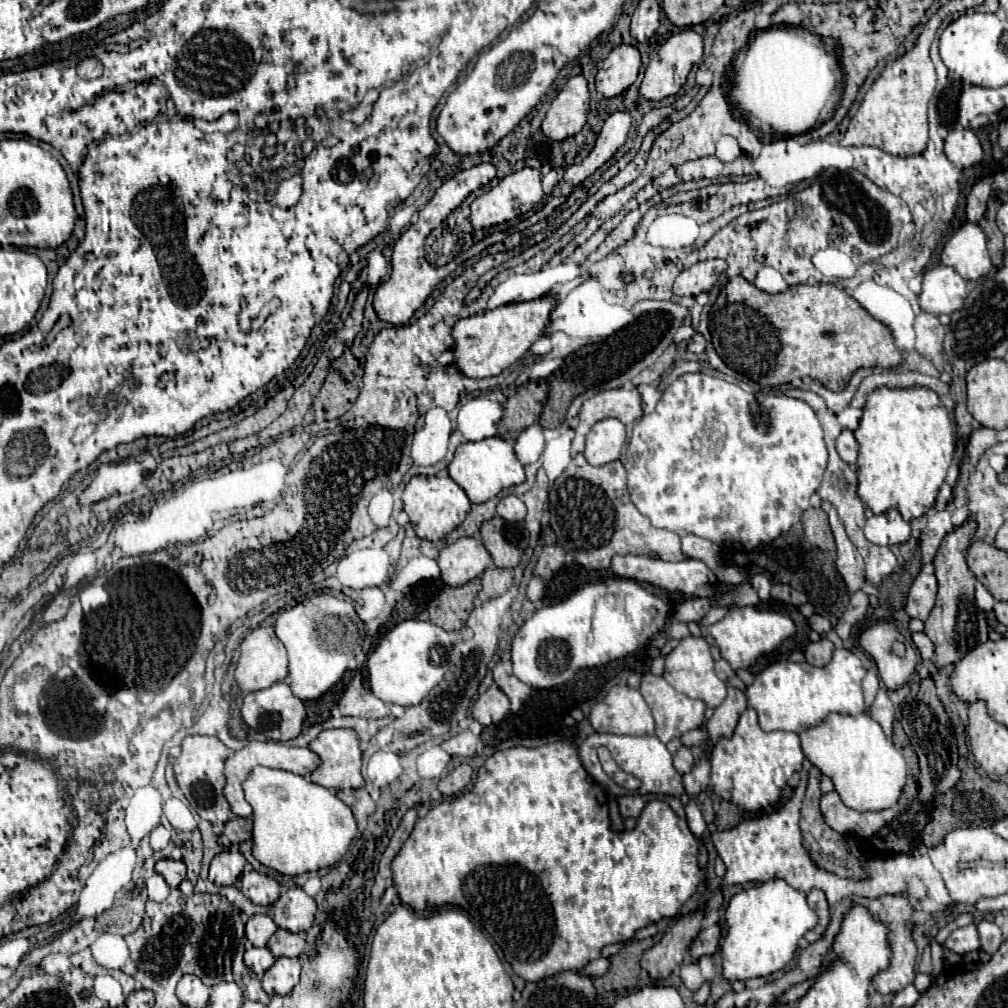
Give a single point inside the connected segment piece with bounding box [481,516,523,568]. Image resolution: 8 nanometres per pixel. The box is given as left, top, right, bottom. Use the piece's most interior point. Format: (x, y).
(505, 555)

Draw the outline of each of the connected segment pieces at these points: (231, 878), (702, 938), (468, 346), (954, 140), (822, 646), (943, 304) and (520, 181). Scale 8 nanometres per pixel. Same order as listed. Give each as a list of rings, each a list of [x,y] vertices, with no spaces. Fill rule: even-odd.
[[[235,846],[231,850],[225,850],[213,858],[209,866],[209,880],[217,886],[233,886],[241,878],[245,862],[245,856]]]
[[[711,924],[711,926],[707,926],[705,930],[701,930],[699,932],[699,936],[693,940],[693,944],[691,944],[691,958],[693,960],[699,960],[701,956],[705,956],[705,954],[713,954],[715,950],[717,950],[717,946],[719,946],[719,940],[721,940],[721,928],[719,928],[719,924]]]
[[[543,296],[527,302],[513,302],[483,314],[459,320],[453,328],[455,340],[455,360],[453,364],[469,378],[497,376],[511,364],[515,364],[549,328],[551,312],[555,310],[555,298]]]
[[[951,130],[945,140],[945,154],[957,168],[969,168],[983,160],[983,148],[973,130]]]
[[[821,638],[819,642],[813,642],[807,646],[805,650],[805,658],[811,666],[817,666],[817,668],[823,668],[829,664],[833,656],[833,644],[827,640],[827,638]]]
[[[939,264],[923,276],[923,292],[919,306],[935,316],[953,314],[961,310],[967,298],[965,280],[949,266]]]
[[[523,168],[515,174],[509,174],[505,176],[495,188],[491,188],[489,192],[477,196],[473,202],[471,202],[471,224],[475,230],[481,230],[481,228],[491,228],[495,224],[501,224],[501,222],[509,222],[529,210],[533,210],[543,198],[543,190],[541,190],[541,174],[539,170],[533,170],[533,168]]]

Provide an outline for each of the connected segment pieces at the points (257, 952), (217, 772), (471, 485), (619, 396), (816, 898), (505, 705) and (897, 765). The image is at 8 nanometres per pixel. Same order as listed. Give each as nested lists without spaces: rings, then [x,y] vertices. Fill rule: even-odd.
[[[249,946],[247,952],[245,952],[245,966],[249,970],[253,970],[255,974],[263,974],[265,970],[269,970],[273,966],[275,958],[273,954],[269,954],[267,948],[255,948],[255,946]]]
[[[187,736],[183,740],[181,756],[175,760],[175,778],[191,808],[211,824],[225,824],[229,820],[231,808],[227,798],[223,796],[225,774],[223,762],[229,758],[231,750],[215,736]]]
[[[485,438],[477,442],[465,442],[455,450],[455,458],[449,464],[449,476],[467,492],[473,504],[483,504],[495,498],[501,490],[525,482],[525,470],[515,456],[513,444],[503,438]]]
[[[633,386],[631,390],[627,388],[615,388],[615,390],[603,390],[599,394],[595,394],[593,398],[585,400],[583,402],[583,408],[579,412],[579,426],[575,428],[575,438],[573,438],[573,454],[579,454],[583,452],[583,446],[585,446],[585,436],[587,432],[593,428],[595,422],[607,418],[607,416],[613,416],[617,420],[621,420],[623,424],[631,424],[635,420],[639,420],[643,416],[643,402],[641,402],[641,394],[639,390]]]
[[[811,890],[809,894],[807,894],[807,902],[809,902],[809,906],[817,912],[817,916],[819,916],[819,924],[815,926],[815,932],[817,934],[823,934],[825,932],[825,928],[827,928],[827,924],[829,924],[829,904],[827,904],[827,898],[825,898],[825,894],[821,892],[821,890]]]
[[[495,684],[485,694],[481,694],[473,706],[473,718],[483,726],[491,726],[503,720],[507,712],[509,712],[509,700]]]
[[[831,714],[823,724],[799,736],[805,756],[833,780],[835,790],[849,808],[859,812],[881,812],[899,802],[907,778],[905,758],[897,752],[893,742],[885,738],[881,726],[877,726],[869,714]]]

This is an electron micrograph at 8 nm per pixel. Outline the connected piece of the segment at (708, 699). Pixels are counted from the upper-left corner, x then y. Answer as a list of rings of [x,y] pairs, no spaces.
[[[687,636],[683,638],[665,658],[665,672],[663,678],[681,694],[689,696],[689,698],[697,698],[703,700],[709,708],[717,708],[723,698],[725,698],[725,682],[717,678],[715,670],[713,670],[713,656],[709,652],[709,644],[705,642],[705,638],[693,638]]]

